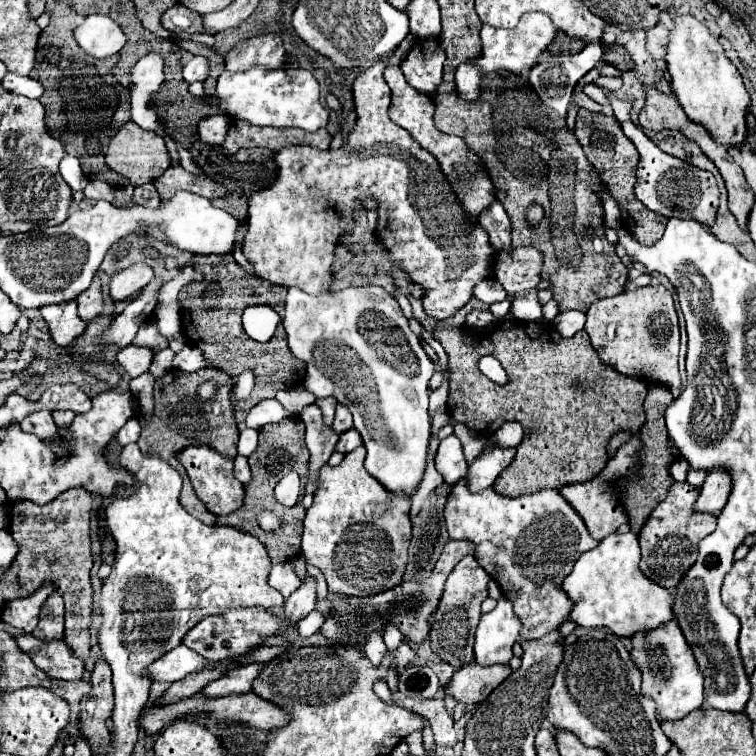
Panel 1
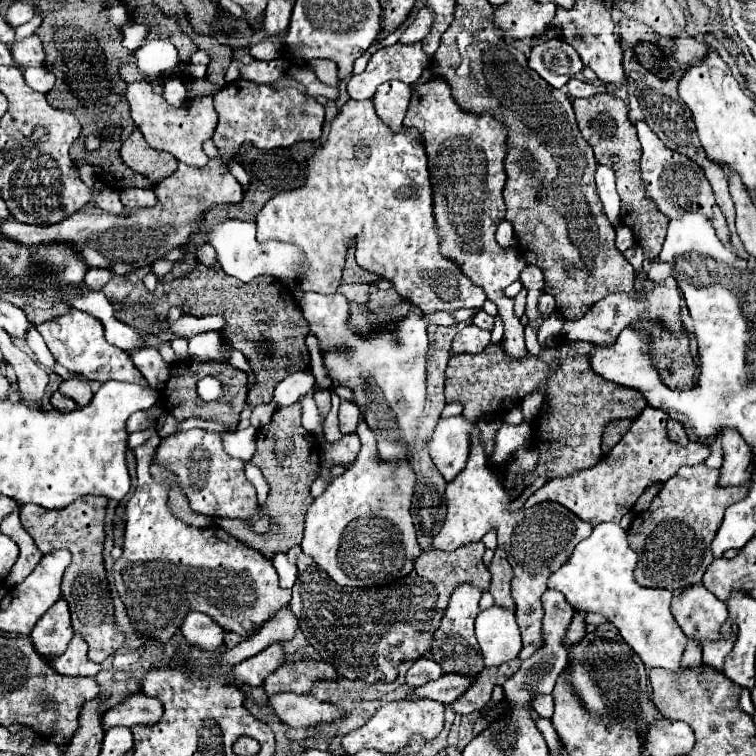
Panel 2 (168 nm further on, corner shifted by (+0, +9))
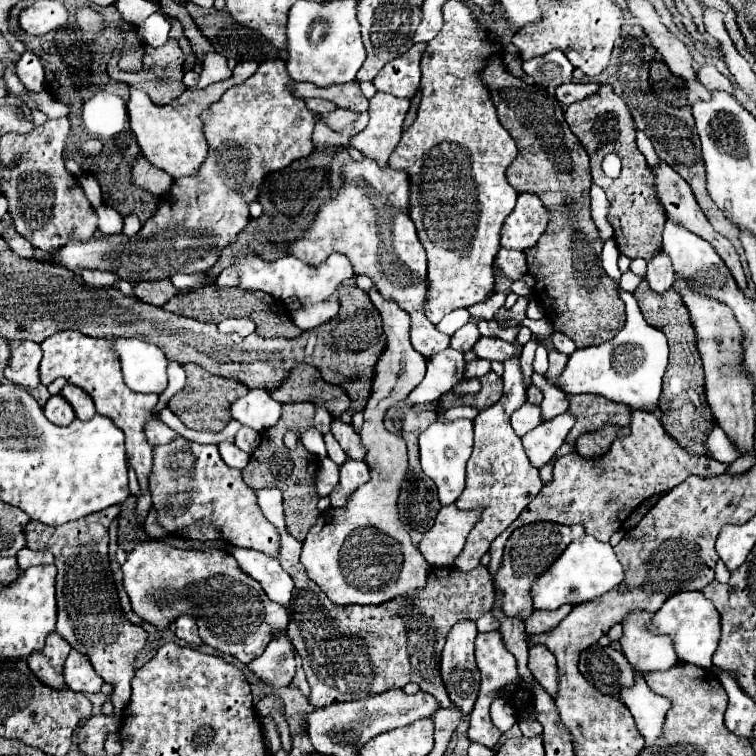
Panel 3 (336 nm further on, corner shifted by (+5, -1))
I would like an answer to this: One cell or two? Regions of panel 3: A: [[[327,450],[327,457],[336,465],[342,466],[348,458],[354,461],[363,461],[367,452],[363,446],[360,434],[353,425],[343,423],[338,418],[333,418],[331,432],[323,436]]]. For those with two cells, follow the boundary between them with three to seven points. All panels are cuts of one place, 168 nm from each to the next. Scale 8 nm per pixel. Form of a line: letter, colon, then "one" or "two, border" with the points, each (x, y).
A: two, border (331, 432), (340, 445), (349, 457)

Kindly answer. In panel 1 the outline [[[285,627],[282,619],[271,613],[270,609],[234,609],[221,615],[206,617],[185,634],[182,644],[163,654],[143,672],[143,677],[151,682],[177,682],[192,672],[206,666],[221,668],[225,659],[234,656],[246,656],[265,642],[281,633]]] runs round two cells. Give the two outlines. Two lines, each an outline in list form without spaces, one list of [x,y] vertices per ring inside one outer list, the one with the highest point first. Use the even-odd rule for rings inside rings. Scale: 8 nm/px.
[[[234,609],[221,615],[206,617],[185,634],[182,643],[194,650],[207,661],[224,662],[234,656],[246,656],[265,642],[265,640],[281,633],[285,627],[282,619],[271,613],[270,609]]]
[[[182,643],[150,664],[143,672],[143,677],[149,678],[151,682],[173,683],[206,666],[221,668],[222,663],[207,661]]]

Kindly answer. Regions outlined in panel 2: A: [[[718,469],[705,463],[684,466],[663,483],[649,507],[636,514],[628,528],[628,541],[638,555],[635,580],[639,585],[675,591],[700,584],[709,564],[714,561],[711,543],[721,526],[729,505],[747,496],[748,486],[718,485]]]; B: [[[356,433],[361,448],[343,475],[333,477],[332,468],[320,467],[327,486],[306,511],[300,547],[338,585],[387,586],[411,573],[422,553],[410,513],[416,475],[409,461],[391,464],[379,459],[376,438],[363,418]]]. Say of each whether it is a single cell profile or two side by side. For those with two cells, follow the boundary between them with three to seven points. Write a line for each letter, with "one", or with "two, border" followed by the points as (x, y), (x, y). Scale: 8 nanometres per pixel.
A: one
B: one

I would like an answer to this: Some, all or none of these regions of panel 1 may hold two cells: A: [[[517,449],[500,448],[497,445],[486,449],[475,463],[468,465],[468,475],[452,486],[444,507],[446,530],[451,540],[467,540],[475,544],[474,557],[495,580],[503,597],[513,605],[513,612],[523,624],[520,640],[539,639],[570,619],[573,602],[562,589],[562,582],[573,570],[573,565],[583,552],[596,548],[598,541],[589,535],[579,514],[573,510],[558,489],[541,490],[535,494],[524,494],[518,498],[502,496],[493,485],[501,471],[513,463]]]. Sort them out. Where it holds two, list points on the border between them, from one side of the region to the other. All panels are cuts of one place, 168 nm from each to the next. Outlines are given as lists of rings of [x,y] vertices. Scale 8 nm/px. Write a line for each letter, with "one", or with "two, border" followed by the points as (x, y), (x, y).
A: two, border (466, 478), (466, 484), (472, 491), (491, 487)

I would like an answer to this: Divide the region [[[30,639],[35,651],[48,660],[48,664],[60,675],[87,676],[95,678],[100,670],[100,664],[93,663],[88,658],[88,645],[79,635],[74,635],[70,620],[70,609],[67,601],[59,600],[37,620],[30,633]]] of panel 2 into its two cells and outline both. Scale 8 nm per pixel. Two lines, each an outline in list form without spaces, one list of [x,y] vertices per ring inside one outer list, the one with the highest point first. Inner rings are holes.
[[[59,600],[37,620],[30,633],[35,651],[48,659],[61,655],[74,637],[67,601]]]
[[[74,635],[61,655],[48,658],[48,664],[60,675],[87,676],[95,678],[100,664],[88,658],[88,645],[79,635]]]

